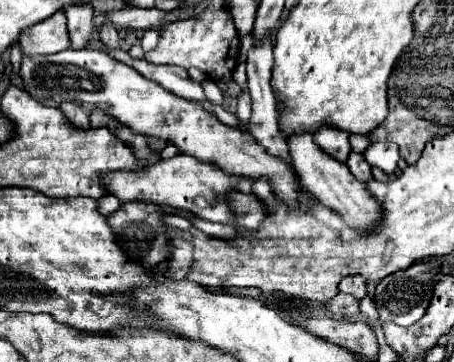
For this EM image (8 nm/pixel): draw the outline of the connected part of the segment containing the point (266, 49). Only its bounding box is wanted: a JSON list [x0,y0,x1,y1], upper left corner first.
[246,39,290,163]

